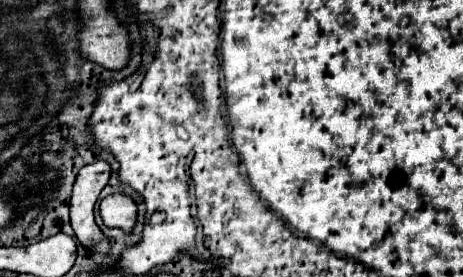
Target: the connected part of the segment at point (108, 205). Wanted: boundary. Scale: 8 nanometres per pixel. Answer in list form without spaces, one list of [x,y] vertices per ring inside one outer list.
[[[114,193],[102,199],[100,215],[106,227],[118,227],[124,233],[132,233],[138,217],[138,203],[124,193]]]

